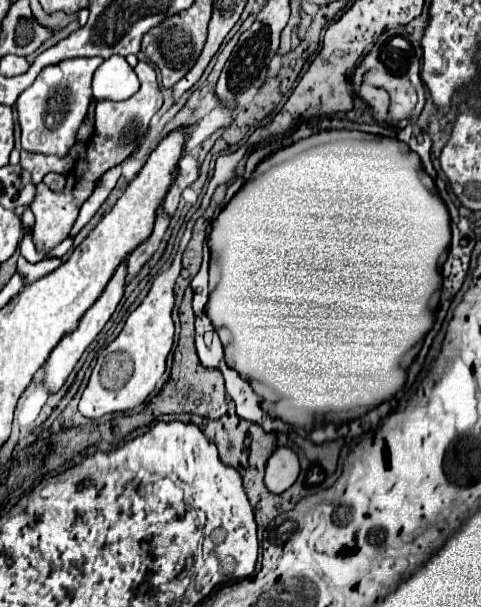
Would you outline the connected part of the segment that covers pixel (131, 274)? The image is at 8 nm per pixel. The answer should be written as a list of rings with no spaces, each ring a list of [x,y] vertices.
[[[161,208],[161,210],[157,212],[157,222],[155,222],[153,234],[149,236],[149,240],[143,242],[143,244],[127,258],[127,278],[125,278],[127,284],[139,274],[139,270],[143,268],[143,264],[151,260],[151,256],[155,254],[155,250],[159,248],[159,244],[161,244],[161,240],[163,240],[163,234],[165,234],[167,226],[169,226],[169,218],[165,218],[163,208]]]

